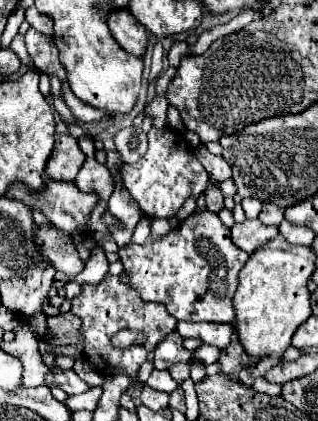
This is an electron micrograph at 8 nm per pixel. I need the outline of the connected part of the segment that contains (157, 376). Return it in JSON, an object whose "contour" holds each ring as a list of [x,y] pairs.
{"contour":[[[158,369],[152,371],[152,375],[150,375],[150,379],[148,379],[146,383],[148,383],[152,389],[166,391],[166,393],[172,393],[172,391],[178,387],[178,383],[170,377],[168,371],[158,371]]]}

